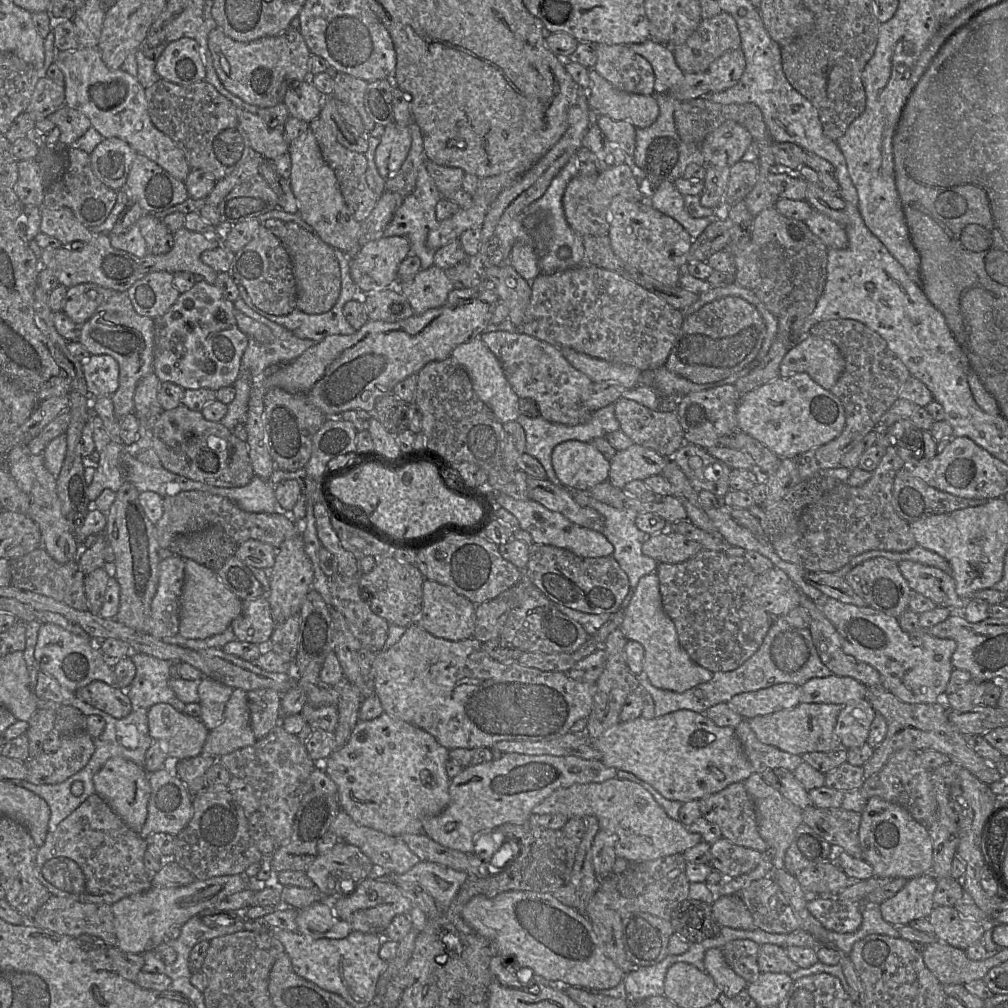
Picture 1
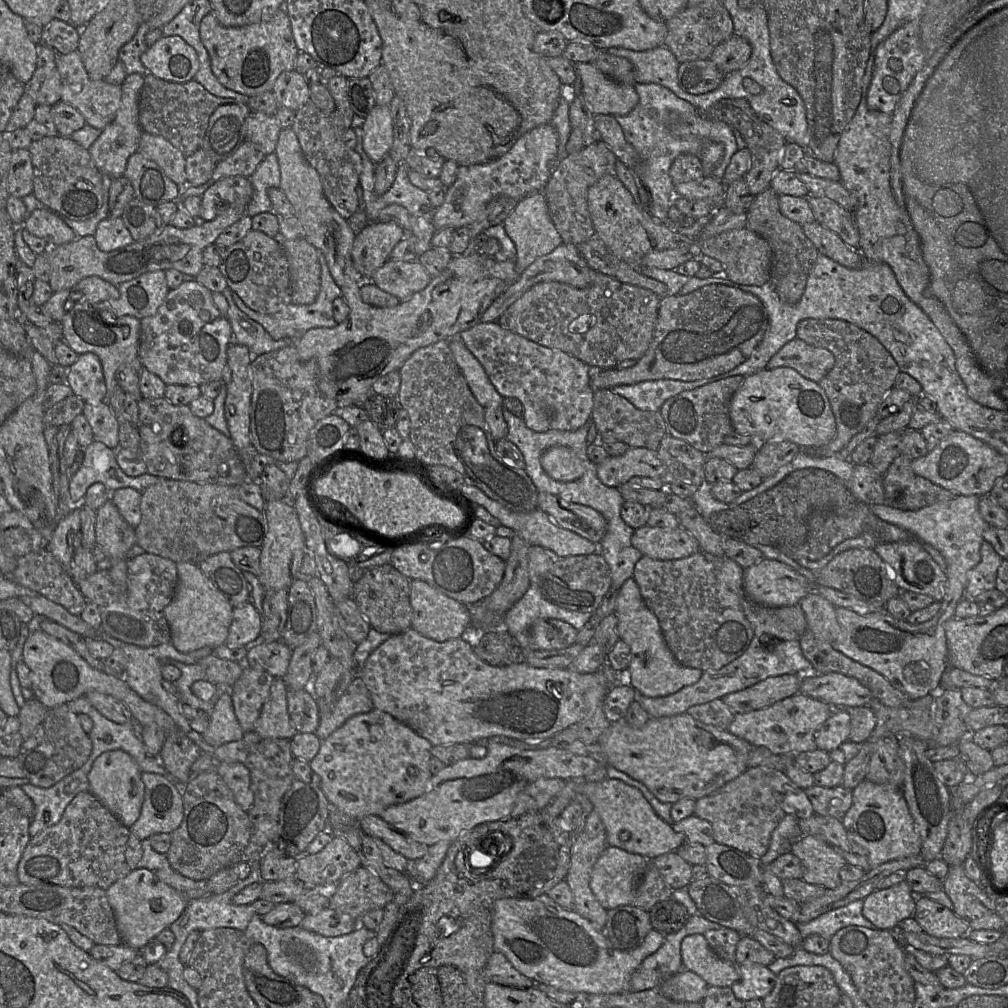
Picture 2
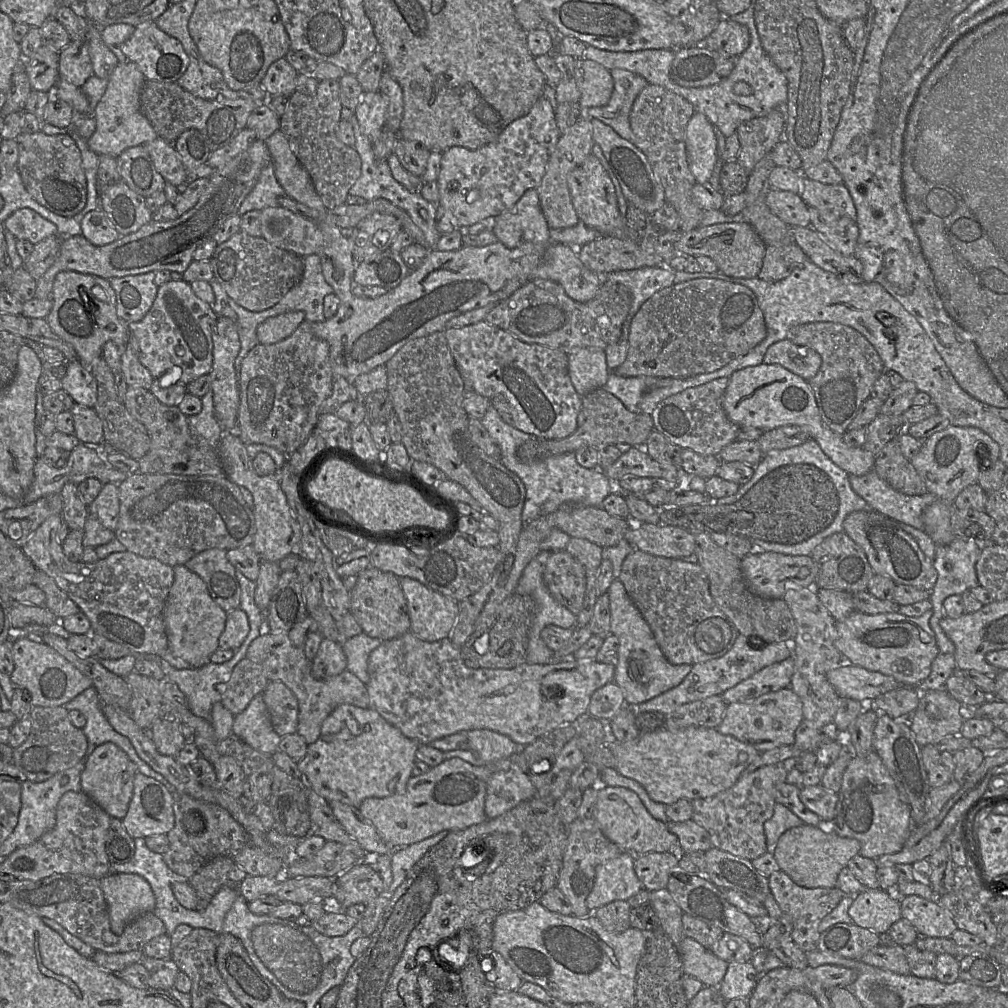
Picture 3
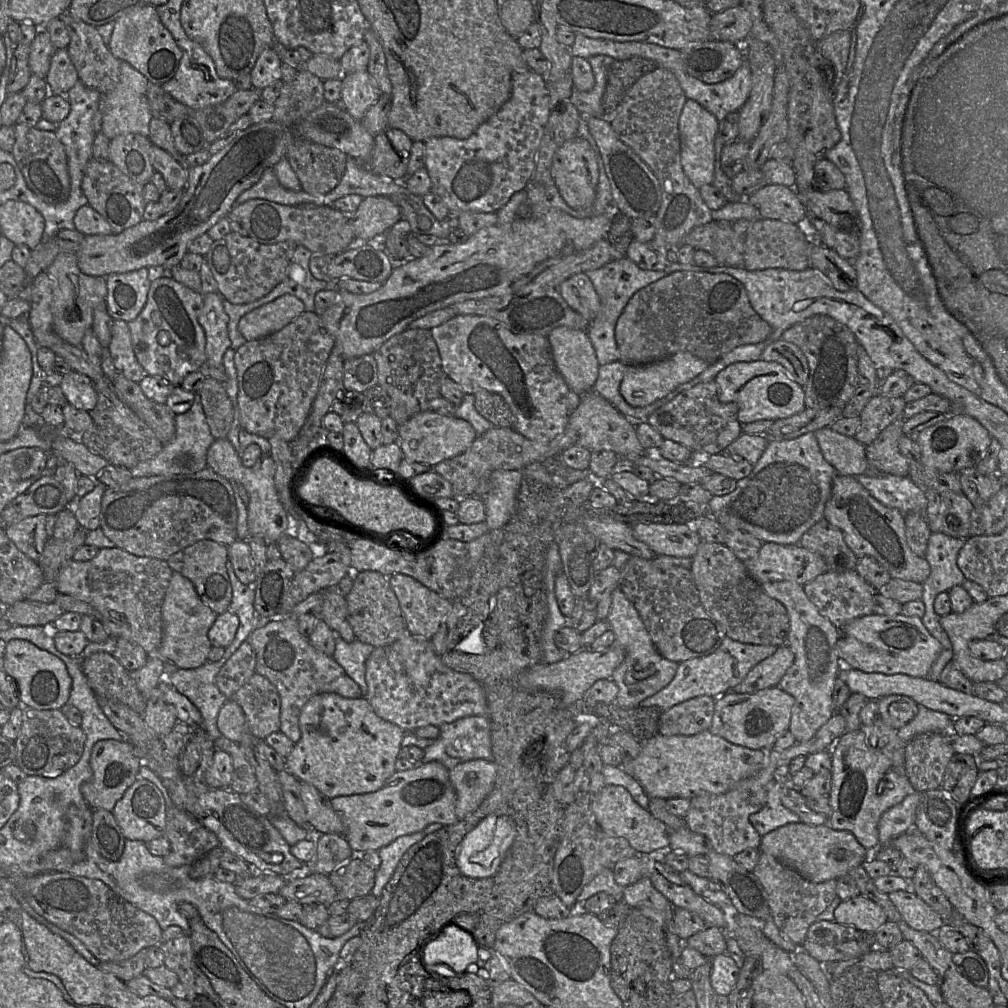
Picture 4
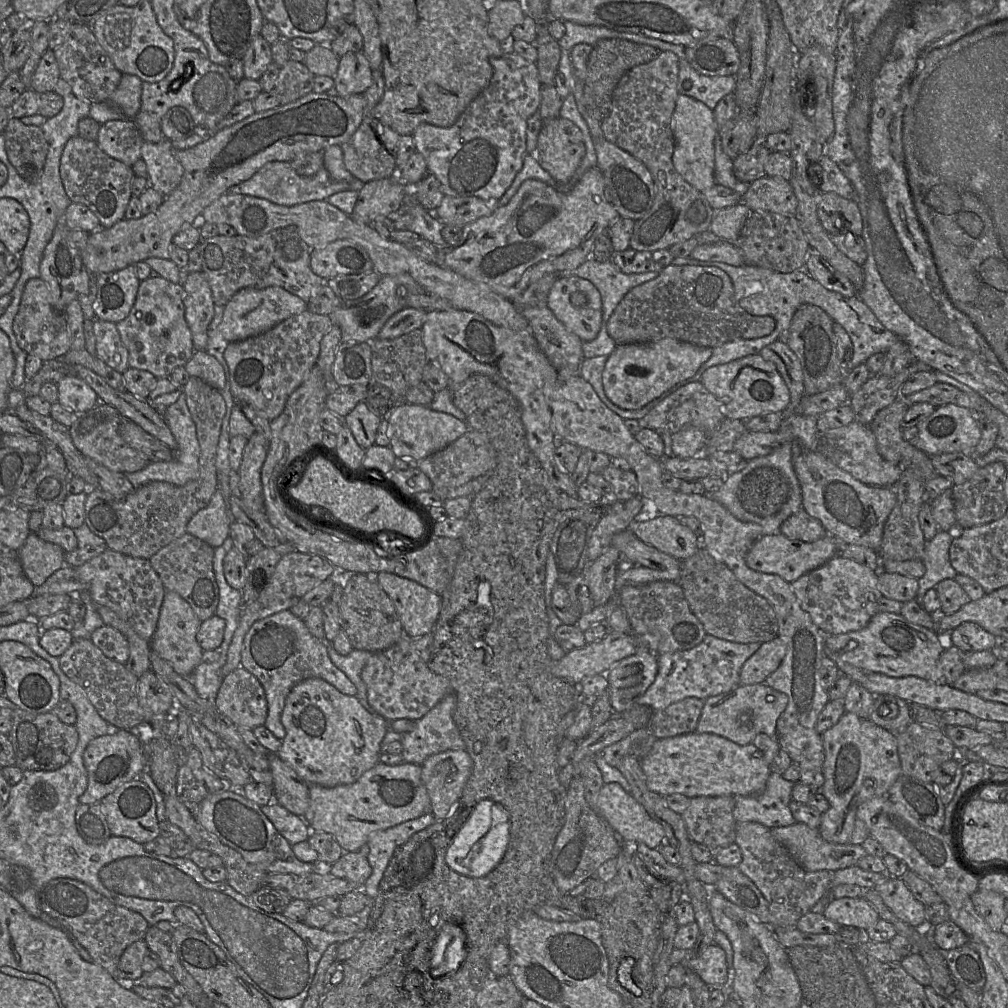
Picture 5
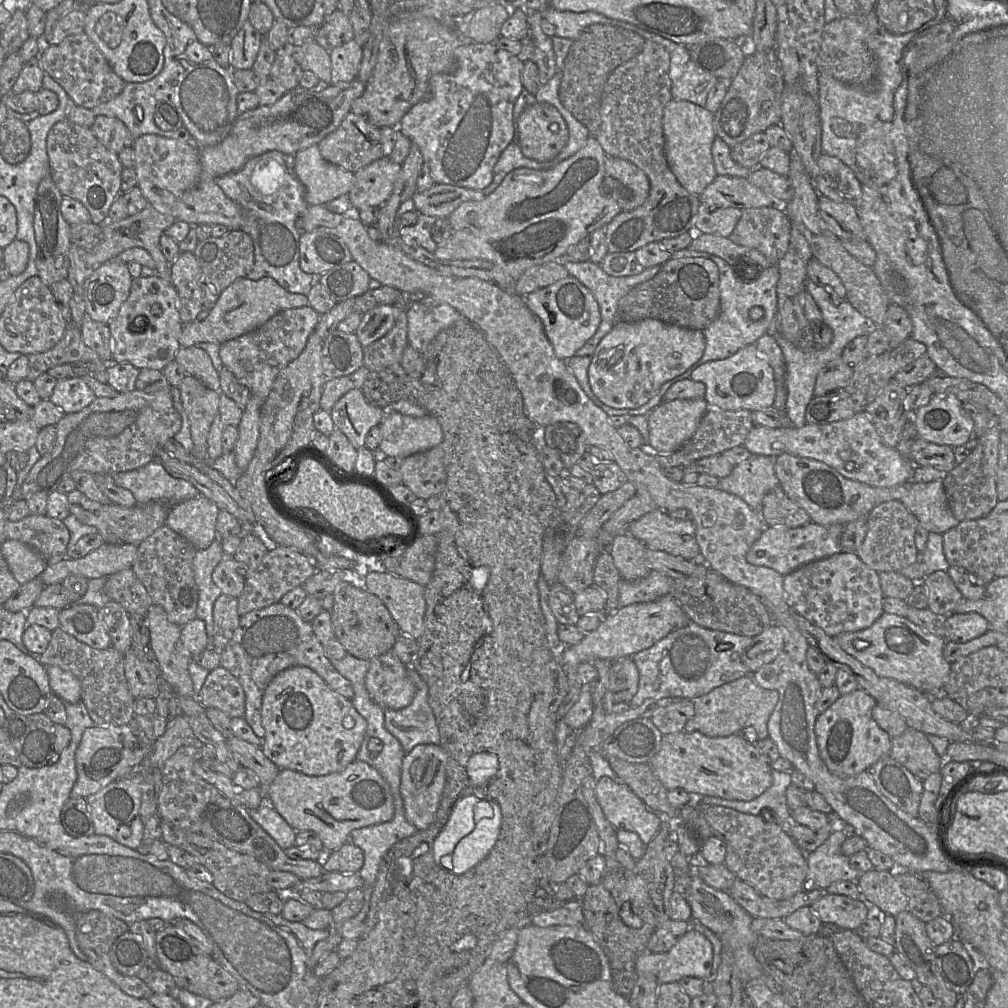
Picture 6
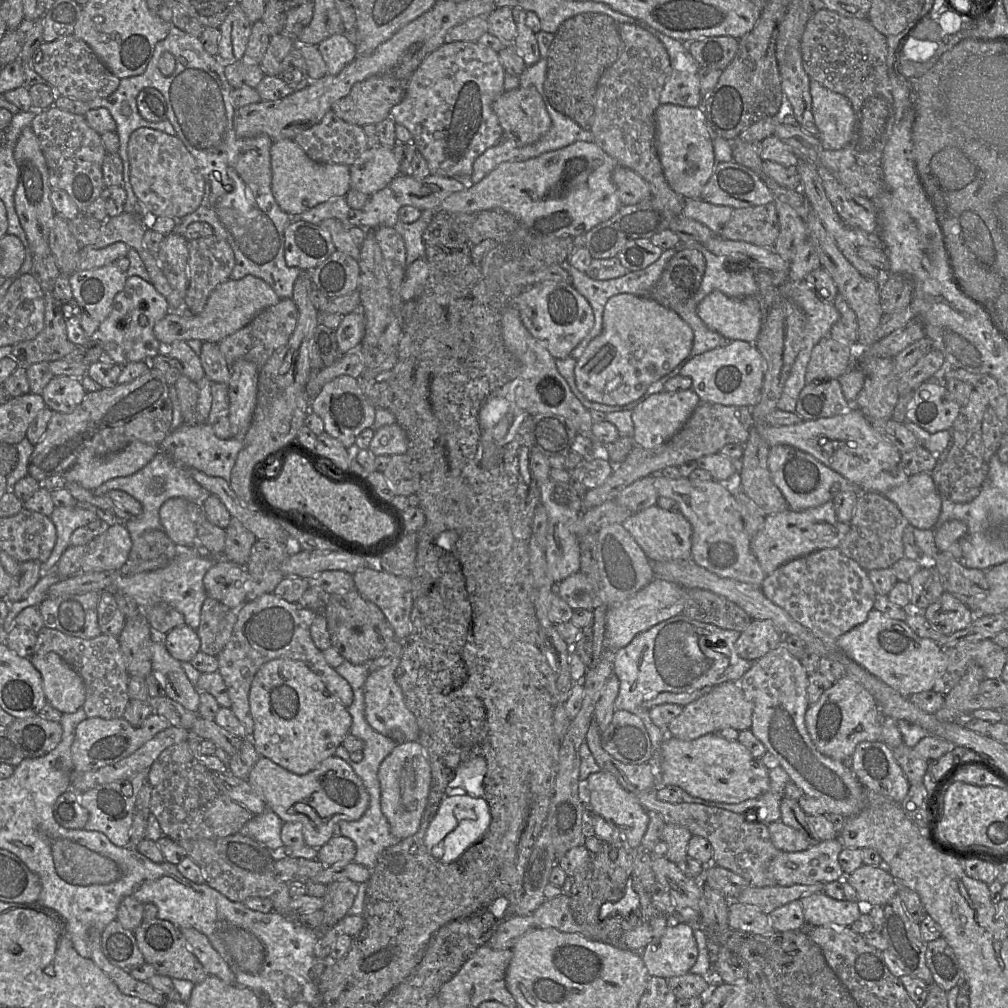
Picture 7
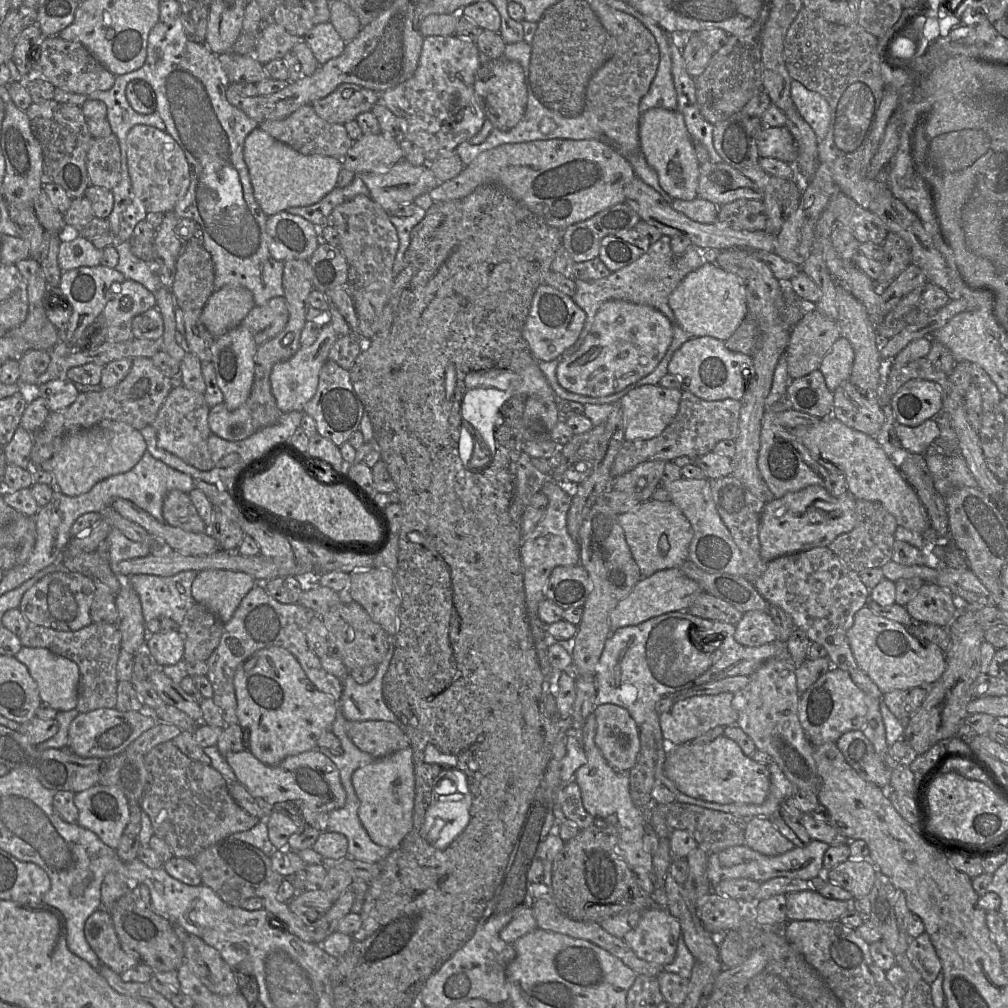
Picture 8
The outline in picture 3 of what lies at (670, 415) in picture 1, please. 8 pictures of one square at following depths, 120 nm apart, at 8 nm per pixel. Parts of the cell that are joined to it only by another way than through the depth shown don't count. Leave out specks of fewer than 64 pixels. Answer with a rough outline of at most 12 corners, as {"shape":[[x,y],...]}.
{"shape":[[602,388],[582,397],[577,429],[529,439],[523,462],[583,447],[643,447],[651,414],[632,413]]}

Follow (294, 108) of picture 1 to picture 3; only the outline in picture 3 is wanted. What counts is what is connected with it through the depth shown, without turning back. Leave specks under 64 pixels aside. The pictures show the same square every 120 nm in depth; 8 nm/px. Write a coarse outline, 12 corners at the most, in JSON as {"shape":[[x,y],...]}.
{"shape":[[281,58],[269,66],[260,85],[268,97],[288,98],[298,72]]}

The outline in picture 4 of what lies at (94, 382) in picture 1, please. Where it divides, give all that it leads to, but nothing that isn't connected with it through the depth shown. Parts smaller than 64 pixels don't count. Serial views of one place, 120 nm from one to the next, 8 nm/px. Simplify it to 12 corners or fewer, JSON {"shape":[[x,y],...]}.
{"shape":[[71,371],[59,386],[67,402],[90,412],[97,403],[91,379]]}

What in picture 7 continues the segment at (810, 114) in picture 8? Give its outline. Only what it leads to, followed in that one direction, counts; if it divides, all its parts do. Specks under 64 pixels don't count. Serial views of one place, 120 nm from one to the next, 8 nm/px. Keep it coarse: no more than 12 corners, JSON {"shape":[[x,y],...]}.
{"shape":[[811,80],[812,113],[823,150],[852,137],[849,100]]}

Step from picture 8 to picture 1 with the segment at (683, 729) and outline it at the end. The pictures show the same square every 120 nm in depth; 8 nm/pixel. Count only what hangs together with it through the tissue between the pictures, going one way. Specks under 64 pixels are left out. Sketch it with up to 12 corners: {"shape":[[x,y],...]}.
{"shape":[[800,703],[747,719],[790,754],[838,749],[843,706]]}

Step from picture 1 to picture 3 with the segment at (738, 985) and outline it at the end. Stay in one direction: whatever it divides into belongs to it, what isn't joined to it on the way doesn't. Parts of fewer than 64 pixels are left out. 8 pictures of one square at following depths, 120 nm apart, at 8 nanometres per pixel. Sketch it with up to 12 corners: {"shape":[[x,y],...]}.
{"shape":[[690,937],[680,956],[686,976],[719,987],[729,962]]}

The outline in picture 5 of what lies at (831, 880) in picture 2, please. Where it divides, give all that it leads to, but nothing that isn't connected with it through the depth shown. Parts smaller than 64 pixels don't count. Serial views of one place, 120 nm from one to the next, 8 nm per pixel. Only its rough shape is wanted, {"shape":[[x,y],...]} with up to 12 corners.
{"shape":[[799,822],[771,833],[808,871],[836,871],[868,854]]}

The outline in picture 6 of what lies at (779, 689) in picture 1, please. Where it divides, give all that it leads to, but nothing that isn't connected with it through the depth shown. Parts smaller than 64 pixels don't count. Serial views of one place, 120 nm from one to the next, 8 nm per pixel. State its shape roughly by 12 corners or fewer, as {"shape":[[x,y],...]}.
{"shape":[[776,624],[752,637],[741,654],[750,675],[781,653],[785,631]]}

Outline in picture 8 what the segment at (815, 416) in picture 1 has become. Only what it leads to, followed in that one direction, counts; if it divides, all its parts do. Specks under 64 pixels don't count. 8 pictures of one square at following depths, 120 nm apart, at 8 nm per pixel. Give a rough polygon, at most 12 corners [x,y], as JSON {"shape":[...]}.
{"shape":[[711,337],[687,340],[668,364],[682,391],[741,400],[752,356]]}

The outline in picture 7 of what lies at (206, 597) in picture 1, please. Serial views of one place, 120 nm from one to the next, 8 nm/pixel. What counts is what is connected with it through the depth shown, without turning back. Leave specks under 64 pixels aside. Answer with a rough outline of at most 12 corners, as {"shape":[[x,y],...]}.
{"shape":[[152,633],[152,668],[165,696],[197,712],[199,693],[182,662]]}

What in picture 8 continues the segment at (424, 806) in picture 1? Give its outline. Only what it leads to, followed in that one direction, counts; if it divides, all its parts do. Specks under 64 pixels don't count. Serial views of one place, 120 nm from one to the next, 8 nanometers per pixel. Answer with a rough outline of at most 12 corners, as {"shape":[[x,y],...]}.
{"shape":[[282,647],[234,675],[246,750],[276,766],[339,711]]}

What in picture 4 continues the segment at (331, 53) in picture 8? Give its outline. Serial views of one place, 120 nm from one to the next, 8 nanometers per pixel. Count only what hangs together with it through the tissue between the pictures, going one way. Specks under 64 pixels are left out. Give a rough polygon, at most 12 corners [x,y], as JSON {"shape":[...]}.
{"shape":[[367,70],[341,76],[340,104],[356,120],[382,95]]}

